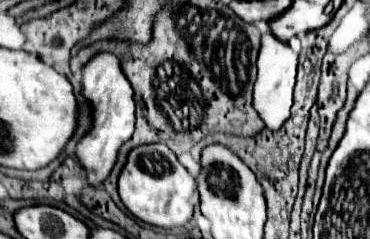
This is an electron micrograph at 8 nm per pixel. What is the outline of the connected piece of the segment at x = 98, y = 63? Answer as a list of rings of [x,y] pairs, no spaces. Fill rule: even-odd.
[[[98,54],[86,64],[86,68],[82,70],[82,96],[90,104],[92,128],[78,140],[76,160],[86,172],[92,172],[96,176],[96,184],[102,184],[112,172],[120,146],[134,134],[132,88],[114,54]]]

